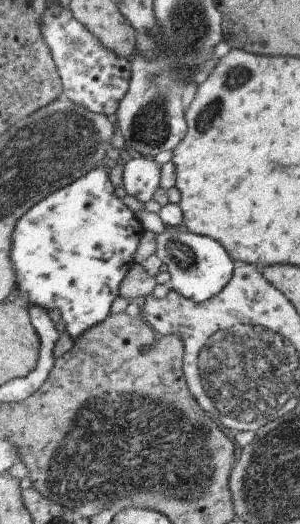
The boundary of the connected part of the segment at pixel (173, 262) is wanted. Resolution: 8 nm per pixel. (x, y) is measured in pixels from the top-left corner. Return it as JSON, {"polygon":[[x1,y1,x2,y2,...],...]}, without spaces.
{"polygon":[[167,226,163,232,154,234,154,237,154,253,160,257,160,261,166,263,172,275,172,289,182,297,202,303,221,294,232,281,236,262,217,239,192,233,185,228]]}

